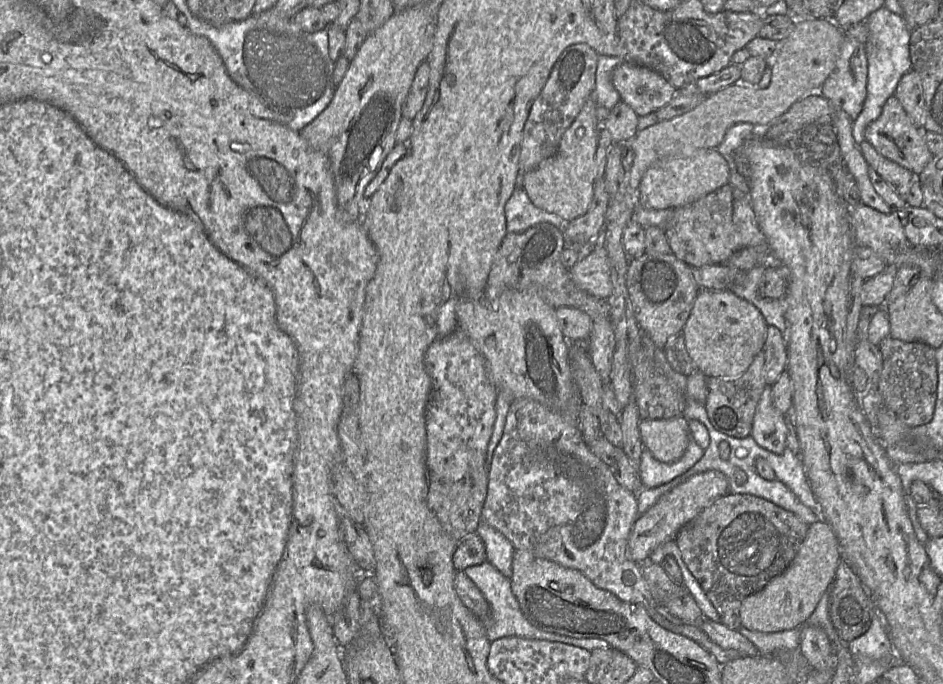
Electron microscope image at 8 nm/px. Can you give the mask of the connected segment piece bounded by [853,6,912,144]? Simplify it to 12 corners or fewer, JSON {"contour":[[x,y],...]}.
{"contour":[[882,6],[867,19],[867,97],[857,143],[912,69],[902,15]]}

